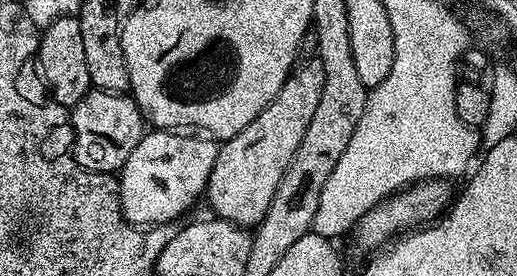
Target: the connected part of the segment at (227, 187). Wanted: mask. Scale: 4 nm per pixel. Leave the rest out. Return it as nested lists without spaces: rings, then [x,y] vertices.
[[[318,59],[305,60],[293,67],[288,73],[288,81],[270,106],[266,106],[266,110],[262,110],[262,114],[246,126],[246,130],[220,144],[220,153],[214,162],[214,170],[210,170],[206,189],[206,201],[219,219],[229,220],[245,230],[260,223],[302,142],[306,128],[310,126],[314,110],[321,101],[325,81],[322,62]]]

